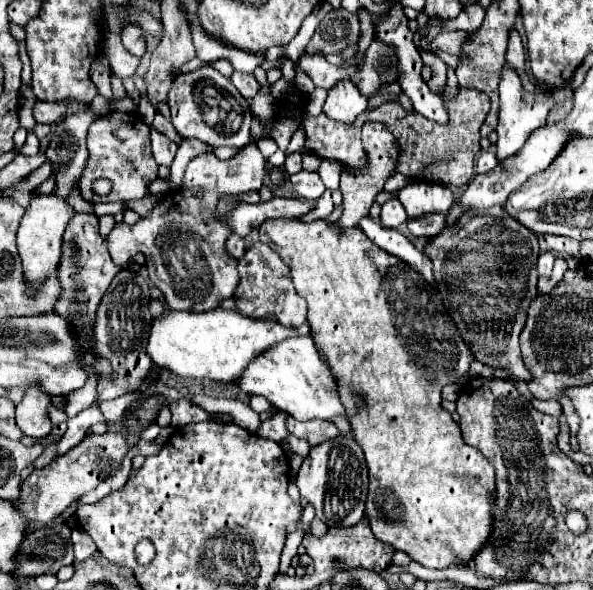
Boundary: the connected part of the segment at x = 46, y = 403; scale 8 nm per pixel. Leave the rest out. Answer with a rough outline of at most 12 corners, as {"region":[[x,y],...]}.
{"region":[[26,385],[16,405],[24,435],[40,441],[50,435],[52,395]]}

